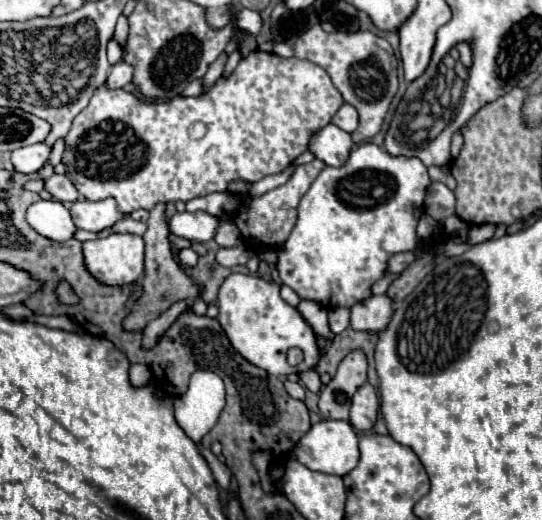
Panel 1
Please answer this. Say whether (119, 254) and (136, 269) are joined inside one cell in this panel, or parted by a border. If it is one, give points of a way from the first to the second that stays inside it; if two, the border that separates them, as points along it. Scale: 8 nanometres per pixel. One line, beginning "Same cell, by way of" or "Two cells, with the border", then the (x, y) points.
Same cell, by way of (131, 275)

